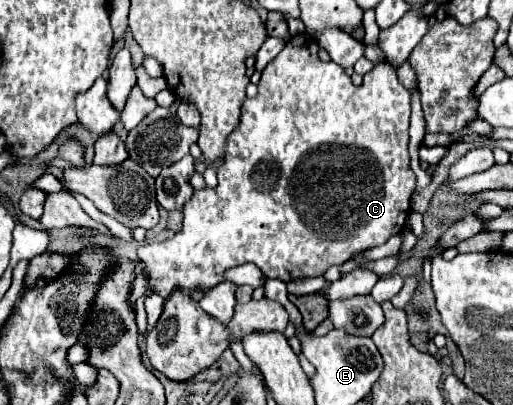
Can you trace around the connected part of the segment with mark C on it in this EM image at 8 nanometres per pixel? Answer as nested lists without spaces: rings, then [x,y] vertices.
[[[299,34],[295,36],[285,48],[269,62],[261,74],[259,80],[259,92],[253,100],[241,104],[241,120],[237,130],[229,134],[229,140],[225,144],[225,156],[223,164],[217,170],[219,184],[217,188],[203,188],[197,190],[191,200],[183,208],[183,226],[181,230],[169,238],[163,240],[161,244],[143,244],[137,250],[139,262],[143,264],[143,272],[149,280],[149,292],[159,294],[167,298],[171,292],[185,288],[191,294],[195,292],[205,292],[211,290],[213,286],[225,282],[225,270],[241,266],[245,262],[253,262],[261,268],[265,278],[277,278],[277,280],[295,280],[295,278],[311,278],[311,276],[321,276],[329,266],[339,266],[353,258],[359,252],[365,252],[369,248],[385,244],[391,236],[401,234],[405,220],[411,210],[411,194],[415,190],[415,174],[409,166],[409,114],[411,114],[411,102],[409,102],[409,90],[403,88],[403,84],[397,80],[395,68],[387,62],[377,64],[369,74],[363,76],[361,86],[353,86],[351,78],[343,72],[339,64],[333,62],[321,62],[317,56],[317,40],[309,34]]]

